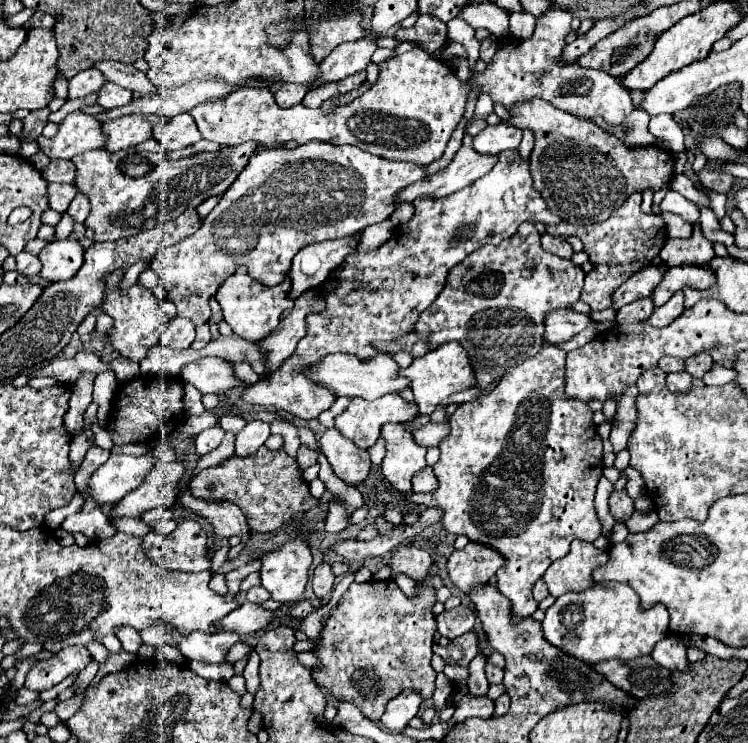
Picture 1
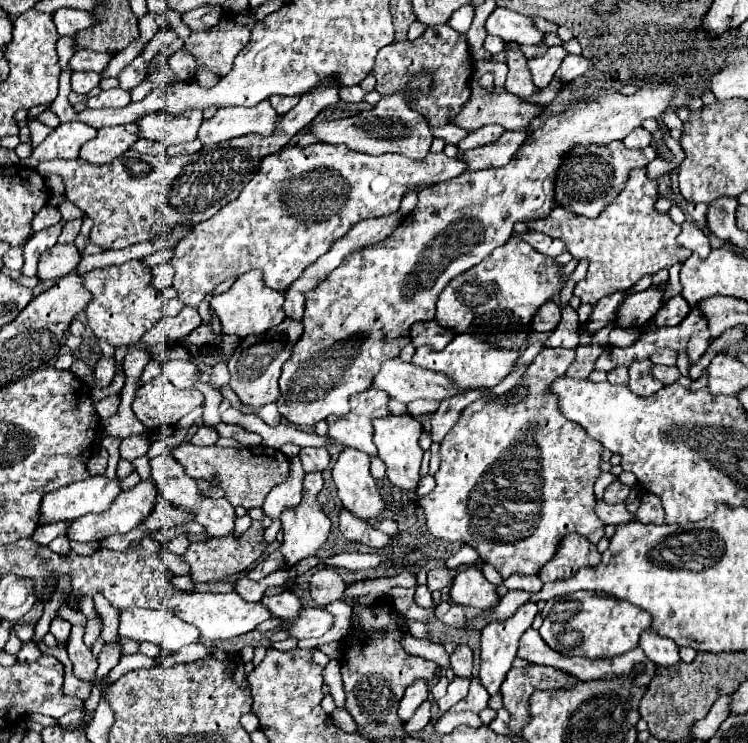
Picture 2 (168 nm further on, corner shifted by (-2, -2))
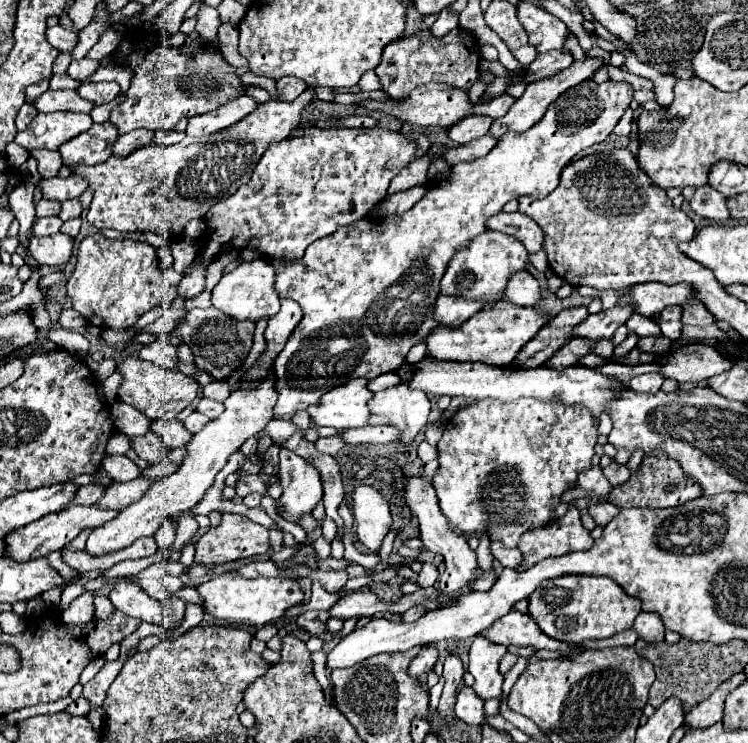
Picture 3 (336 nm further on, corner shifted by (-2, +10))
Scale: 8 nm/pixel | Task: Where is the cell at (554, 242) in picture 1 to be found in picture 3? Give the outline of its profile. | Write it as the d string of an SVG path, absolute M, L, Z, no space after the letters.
M500 212L496 216L492 216L486 226L490 230L498 230L504 234L510 234L518 240L522 240L522 244L526 246L526 250L530 254L536 254L542 250L542 240L544 240L544 232L542 228L538 228L538 224L534 224L534 220L530 220L528 216L514 212L514 214L506 214Z

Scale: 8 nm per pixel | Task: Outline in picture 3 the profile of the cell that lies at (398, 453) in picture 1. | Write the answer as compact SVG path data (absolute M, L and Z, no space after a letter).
M402 382L396 388L374 394L368 408L374 416L388 418L390 426L400 430L398 442L408 446L428 422L430 400L426 398L426 392L410 390L408 384Z

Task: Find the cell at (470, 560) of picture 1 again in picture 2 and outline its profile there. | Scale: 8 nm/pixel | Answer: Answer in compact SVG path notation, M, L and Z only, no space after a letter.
M436 568L436 570L430 570L428 572L428 590L434 592L434 590L442 590L446 586L450 586L450 580L454 578L454 570L448 570L448 568Z

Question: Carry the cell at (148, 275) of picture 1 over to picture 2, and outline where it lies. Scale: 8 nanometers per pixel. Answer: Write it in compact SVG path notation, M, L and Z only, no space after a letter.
M164 262L164 264L158 264L154 266L154 286L162 292L164 288L172 286L172 280L174 280L174 268L170 262Z

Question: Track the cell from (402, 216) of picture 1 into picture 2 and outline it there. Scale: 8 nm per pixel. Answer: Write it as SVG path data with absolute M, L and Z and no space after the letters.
M408 190L408 194L404 194L404 198L400 202L400 210L402 210L404 216L408 216L416 208L416 200L418 200L416 190Z

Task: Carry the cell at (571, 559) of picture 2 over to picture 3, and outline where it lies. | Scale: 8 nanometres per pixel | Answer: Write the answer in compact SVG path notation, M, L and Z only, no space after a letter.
M570 508L562 518L550 522L546 528L538 528L538 530L530 530L530 532L524 532L522 538L520 538L520 552L522 552L522 568L518 570L526 570L526 568L532 568L534 564L542 562L544 558L550 558L550 556L562 556L566 552L574 552L574 550L588 550L590 546L594 544L590 532L582 526L580 522L580 514L576 508Z

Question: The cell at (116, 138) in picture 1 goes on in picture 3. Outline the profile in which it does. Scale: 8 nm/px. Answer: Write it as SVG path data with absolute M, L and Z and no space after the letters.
M110 122L92 124L90 130L82 132L82 136L76 136L74 140L68 140L58 148L62 154L62 160L66 166L74 164L100 164L106 162L112 156L114 140L118 140L118 128Z

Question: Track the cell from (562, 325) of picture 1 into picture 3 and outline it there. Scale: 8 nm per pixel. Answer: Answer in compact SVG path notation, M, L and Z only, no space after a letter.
M518 272L512 276L506 288L506 298L516 306L540 308L542 290L540 290L538 280L530 272Z

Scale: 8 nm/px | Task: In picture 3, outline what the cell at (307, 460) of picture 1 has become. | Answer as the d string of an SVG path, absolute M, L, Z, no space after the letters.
M338 436L318 438L318 440L316 440L316 450L322 452L322 454L330 454L330 456L334 456L342 446L344 446L344 442L342 442Z

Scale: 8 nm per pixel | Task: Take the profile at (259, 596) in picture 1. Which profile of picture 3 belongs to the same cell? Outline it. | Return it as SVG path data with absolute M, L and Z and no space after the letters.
M304 612L298 616L296 622L316 636L326 630L326 620L328 620L328 612Z

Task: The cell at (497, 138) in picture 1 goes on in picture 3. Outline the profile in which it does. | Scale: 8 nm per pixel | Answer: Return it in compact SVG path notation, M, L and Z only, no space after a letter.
M468 116L450 128L450 138L454 144L468 144L476 138L482 138L490 130L492 118L490 116Z

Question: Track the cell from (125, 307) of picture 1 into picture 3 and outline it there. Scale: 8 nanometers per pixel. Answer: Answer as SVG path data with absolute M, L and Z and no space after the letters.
M96 232L82 240L78 248L78 264L66 282L66 290L74 302L72 308L92 326L128 328L134 326L144 312L160 304L164 296L162 278L154 246L130 240L114 242Z

